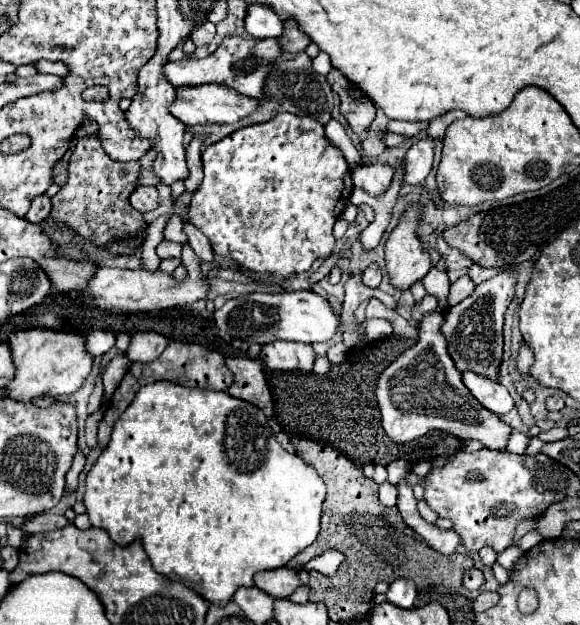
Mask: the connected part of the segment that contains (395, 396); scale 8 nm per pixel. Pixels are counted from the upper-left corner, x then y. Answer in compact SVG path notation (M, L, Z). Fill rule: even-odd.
M438 312L426 314L418 324L418 344L398 356L378 378L376 396L382 414L382 428L394 442L410 442L430 430L444 430L460 440L474 438L488 448L506 450L510 426L498 416L492 416L486 408L480 408L476 398L462 384L460 372L454 368L456 364L448 354L448 342L440 334L442 320L442 314Z

